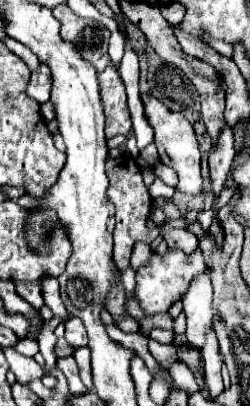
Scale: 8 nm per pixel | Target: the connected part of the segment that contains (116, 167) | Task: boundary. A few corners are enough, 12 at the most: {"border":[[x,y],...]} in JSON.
{"border":[[108,158],[116,210],[113,259],[124,273],[136,242],[150,244],[152,200],[138,164]]}

